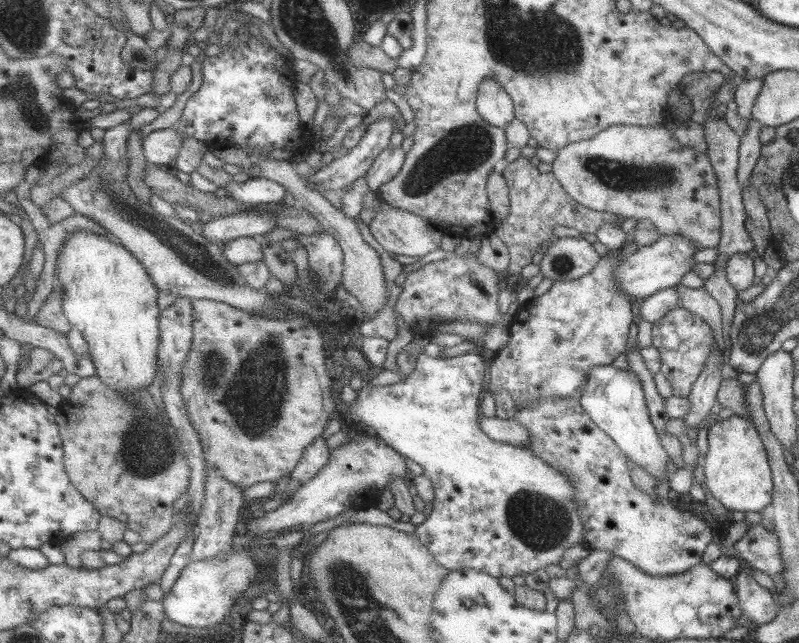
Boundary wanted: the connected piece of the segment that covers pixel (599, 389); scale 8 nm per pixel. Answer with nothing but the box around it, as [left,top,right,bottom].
[580,365,668,483]

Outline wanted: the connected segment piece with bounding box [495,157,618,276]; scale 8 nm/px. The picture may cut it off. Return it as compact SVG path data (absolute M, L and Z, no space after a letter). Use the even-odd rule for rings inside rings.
M519 157L504 166L503 175L510 186L511 208L503 223L498 223L495 234L508 246L511 253L509 274L522 275L521 270L533 262L535 252L545 249L552 241L555 228L566 226L581 233L594 234L604 222L618 223L616 214L591 210L565 190L553 171L543 173L527 158Z

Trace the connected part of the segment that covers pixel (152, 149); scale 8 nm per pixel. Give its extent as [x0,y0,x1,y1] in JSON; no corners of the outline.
[144,127,184,166]

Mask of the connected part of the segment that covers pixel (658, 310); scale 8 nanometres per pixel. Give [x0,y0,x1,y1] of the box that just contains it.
[636,287,680,323]

